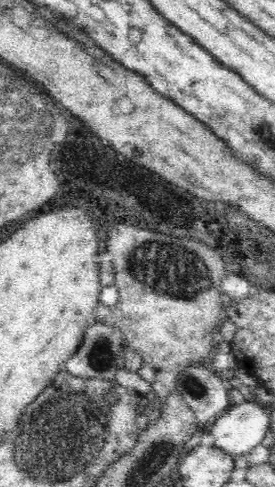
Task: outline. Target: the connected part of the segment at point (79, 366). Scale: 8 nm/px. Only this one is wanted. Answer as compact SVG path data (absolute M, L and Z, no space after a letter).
M92 320L78 351L64 361L63 369L82 378L114 380L118 368L124 368L124 337L111 322Z

